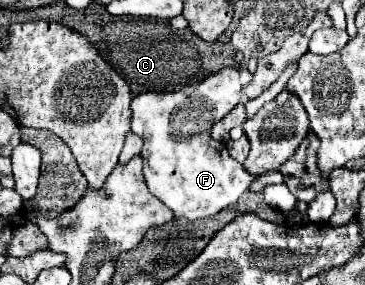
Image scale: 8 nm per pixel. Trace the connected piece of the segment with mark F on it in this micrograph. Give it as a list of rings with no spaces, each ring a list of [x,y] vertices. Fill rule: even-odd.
[[[225,66],[223,70],[211,74],[209,78],[187,84],[175,92],[145,92],[133,98],[131,128],[145,142],[141,154],[145,160],[143,174],[145,174],[147,186],[153,196],[157,196],[167,208],[173,210],[175,218],[185,216],[187,220],[201,220],[201,218],[215,216],[223,208],[233,206],[239,200],[239,196],[245,190],[249,190],[255,176],[245,174],[245,168],[237,160],[227,156],[227,148],[209,136],[209,130],[215,124],[215,120],[221,120],[238,104],[246,105],[248,102],[249,99],[244,94],[243,86],[239,81],[239,66]]]

